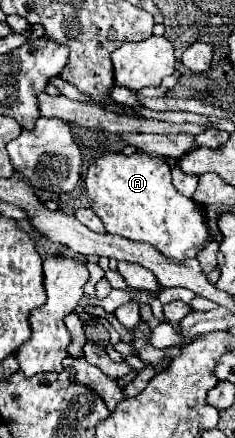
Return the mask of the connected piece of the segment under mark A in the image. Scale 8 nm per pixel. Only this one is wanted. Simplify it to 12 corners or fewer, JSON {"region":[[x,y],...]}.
{"region":[[105,152],[85,188],[109,234],[167,258],[211,240],[159,156]]}

